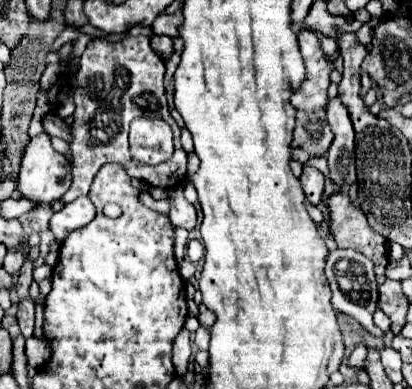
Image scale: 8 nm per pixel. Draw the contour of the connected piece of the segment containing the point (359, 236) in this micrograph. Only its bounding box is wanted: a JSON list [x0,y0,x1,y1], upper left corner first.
[327,194,387,284]

